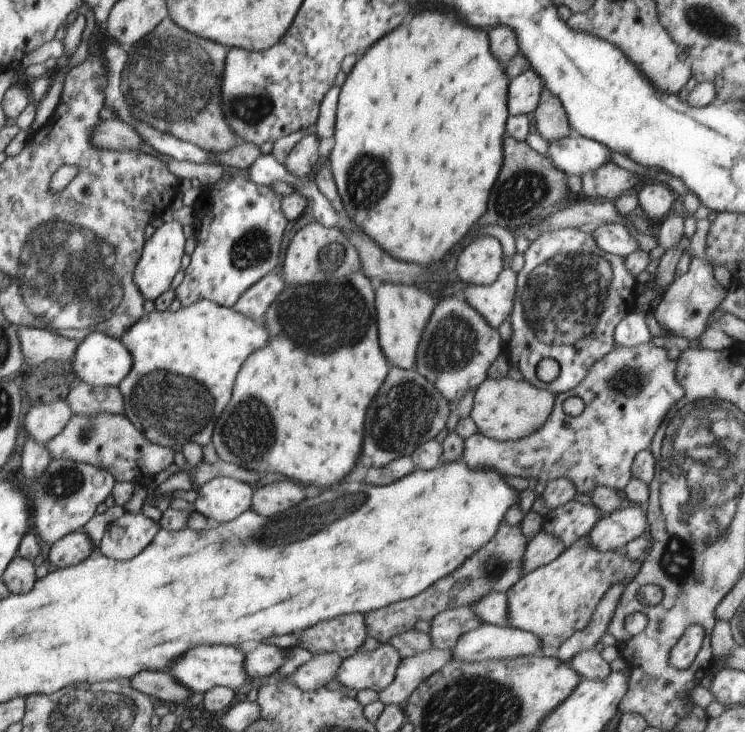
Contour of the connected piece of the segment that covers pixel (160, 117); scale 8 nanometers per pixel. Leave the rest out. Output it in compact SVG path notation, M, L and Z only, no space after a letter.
M169 16L162 20L150 34L131 46L121 74L124 96L136 120L144 120L146 124L170 133L170 136L175 136L178 140L191 142L209 153L228 152L230 148L234 148L237 136L222 116L220 92L224 72L222 62L228 50L229 47L223 44L214 43L180 28Z

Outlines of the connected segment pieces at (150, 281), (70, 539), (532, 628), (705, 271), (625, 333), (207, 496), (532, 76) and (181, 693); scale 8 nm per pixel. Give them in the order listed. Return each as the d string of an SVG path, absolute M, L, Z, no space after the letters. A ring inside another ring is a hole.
M176 220L163 223L162 226L156 228L152 237L145 241L142 255L133 272L134 284L136 284L145 300L154 301L162 296L164 292L170 290L174 276L186 264L184 243L187 239L182 233L182 227Z
M81 529L53 542L50 546L48 560L56 569L63 569L84 562L86 558L90 558L94 549L94 544L90 542L88 534Z
M589 535L578 538L556 560L522 575L522 578L508 592L505 592L508 596L508 625L512 628L532 632L542 640L542 648L536 652L537 656L557 658L558 649L562 643L575 632L584 630L590 624L594 610L598 608L598 602L608 592L608 588L612 588L618 582L624 582L624 586L630 584L638 576L642 563L642 558L635 560L626 558L620 549L600 552L598 548L594 548L590 544Z
M691 257L686 274L676 276L671 282L670 291L662 293L654 305L655 318L670 336L680 336L688 340L698 339L708 328L708 318L726 298L727 289L723 288L714 277L713 266L706 259Z
M637 307L616 325L614 340L618 347L635 347L641 344L650 344L652 336L646 322L648 313Z
M218 477L210 480L198 488L198 497L194 503L194 510L209 518L211 523L225 523L238 518L243 512L251 508L254 489L247 482L233 477Z
M534 69L511 79L508 87L508 112L510 115L526 115L534 112L538 106L543 81Z
M144 670L138 676L130 679L129 683L134 690L148 696L156 696L164 704L177 704L182 714L186 714L188 711L187 701L192 694L192 690L178 684L178 678L172 676L168 671L148 672Z

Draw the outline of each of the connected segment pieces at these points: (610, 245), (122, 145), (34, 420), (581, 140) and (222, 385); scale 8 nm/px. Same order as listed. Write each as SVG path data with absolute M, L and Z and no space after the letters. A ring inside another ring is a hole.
M604 224L592 232L598 248L614 256L627 257L639 248L636 239L622 224Z
M120 119L100 120L94 126L90 142L100 150L138 150L142 148L142 136L132 130L132 126L124 124Z
M61 398L50 404L38 404L25 414L23 428L30 440L46 444L64 430L72 414L69 403Z
M573 133L562 140L548 142L547 156L559 171L569 177L598 170L598 166L609 162L610 151L607 146L595 140Z
M204 299L190 306L182 306L176 312L155 309L144 314L120 336L120 340L132 356L132 368L118 384L124 398L124 416L154 444L172 447L192 441L202 447L212 441L218 416L230 402L238 371L254 350L268 344L270 333L263 322L250 320L250 317L236 312L232 307L226 308Z

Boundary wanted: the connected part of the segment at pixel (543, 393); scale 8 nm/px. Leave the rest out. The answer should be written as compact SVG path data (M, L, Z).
M488 377L474 394L471 419L477 426L477 432L488 438L504 442L522 440L546 424L548 416L554 410L555 400L553 392L546 388L536 388L524 379Z

